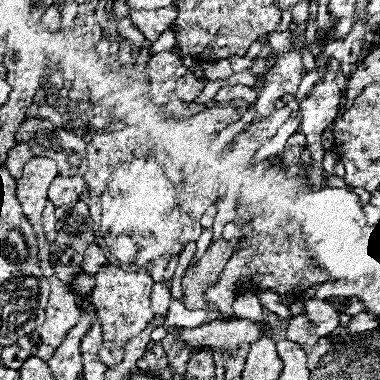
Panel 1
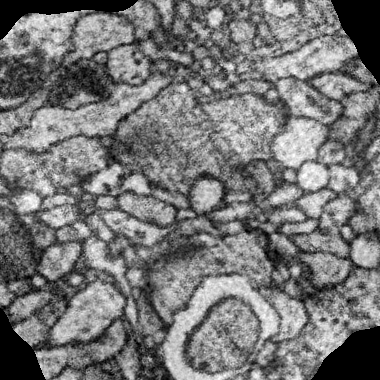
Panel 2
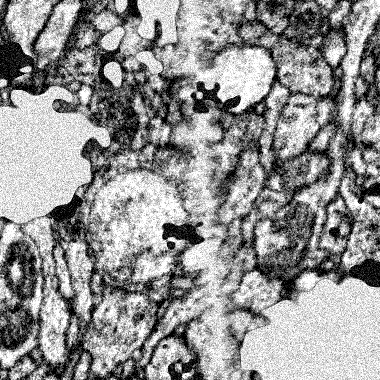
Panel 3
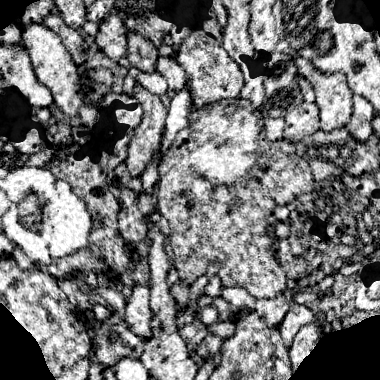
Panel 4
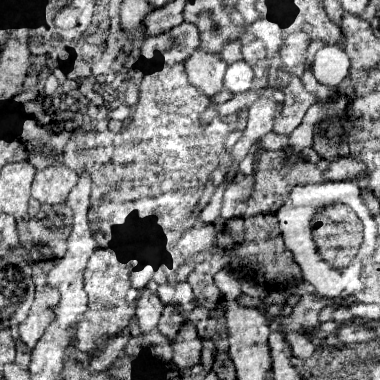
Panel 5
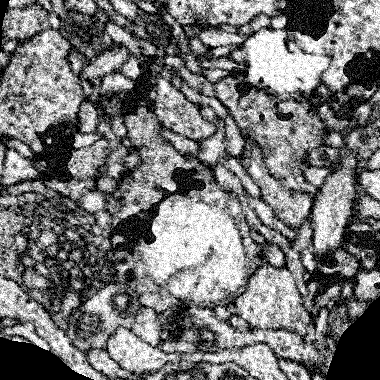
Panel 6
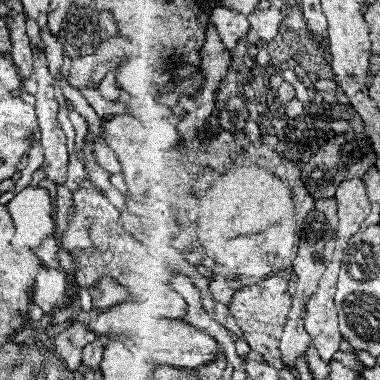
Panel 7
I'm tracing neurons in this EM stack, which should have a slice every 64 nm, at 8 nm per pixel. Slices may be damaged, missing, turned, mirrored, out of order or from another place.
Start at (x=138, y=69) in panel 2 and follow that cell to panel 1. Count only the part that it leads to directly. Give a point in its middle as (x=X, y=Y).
(x=64, y=190)

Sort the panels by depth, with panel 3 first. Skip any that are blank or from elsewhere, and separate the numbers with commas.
3, 7, 6, 1, 4, 5, 2

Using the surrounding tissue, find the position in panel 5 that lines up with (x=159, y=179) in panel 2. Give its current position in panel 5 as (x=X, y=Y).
(x=165, y=212)

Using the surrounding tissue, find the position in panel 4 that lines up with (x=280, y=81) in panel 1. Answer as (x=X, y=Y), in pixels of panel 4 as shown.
(x=164, y=342)

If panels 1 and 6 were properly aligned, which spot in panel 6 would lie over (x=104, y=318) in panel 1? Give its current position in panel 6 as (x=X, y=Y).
(x=274, y=324)

